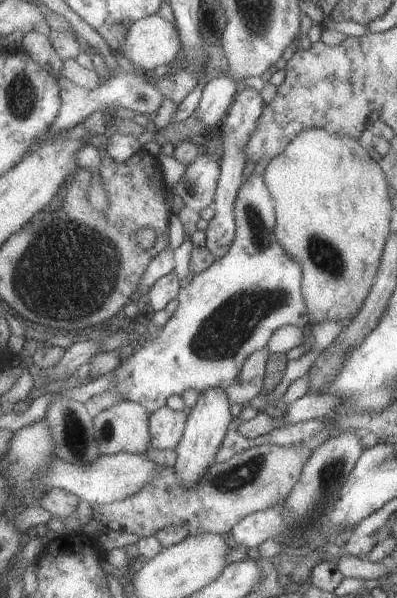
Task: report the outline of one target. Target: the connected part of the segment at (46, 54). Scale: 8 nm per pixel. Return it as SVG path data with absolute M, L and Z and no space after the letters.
M32 30L24 36L22 44L32 57L43 65L44 69L62 77L65 59L54 47L51 36L44 35L44 32L38 30Z

